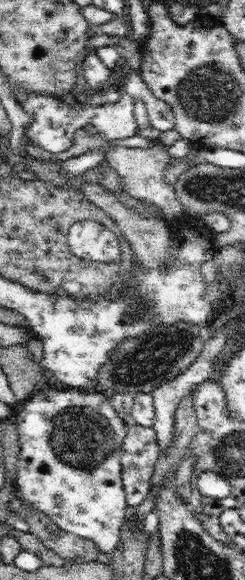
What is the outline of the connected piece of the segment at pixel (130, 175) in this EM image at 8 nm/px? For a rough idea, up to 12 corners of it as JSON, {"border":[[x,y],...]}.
{"border":[[77,130],[74,144],[53,160],[91,150],[122,178],[125,195],[159,207],[164,220],[185,213],[173,185],[168,147],[114,146]]}

